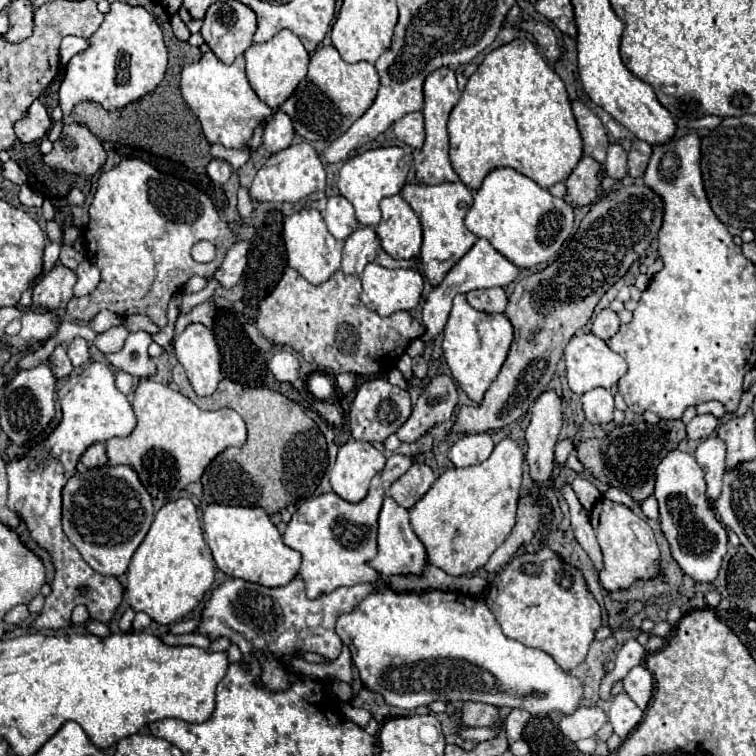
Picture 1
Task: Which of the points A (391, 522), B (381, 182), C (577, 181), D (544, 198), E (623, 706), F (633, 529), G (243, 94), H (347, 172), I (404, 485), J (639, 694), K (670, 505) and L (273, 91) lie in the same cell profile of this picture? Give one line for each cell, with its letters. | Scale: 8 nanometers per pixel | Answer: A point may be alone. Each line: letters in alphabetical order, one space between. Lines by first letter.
A
B H
C
D
E
F
G
I
J
K
L

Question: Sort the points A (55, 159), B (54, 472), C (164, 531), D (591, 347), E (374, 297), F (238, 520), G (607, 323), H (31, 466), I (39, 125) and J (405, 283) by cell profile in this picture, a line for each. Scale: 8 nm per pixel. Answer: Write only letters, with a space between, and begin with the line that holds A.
A
B H
C
D
E J
F
G
I

